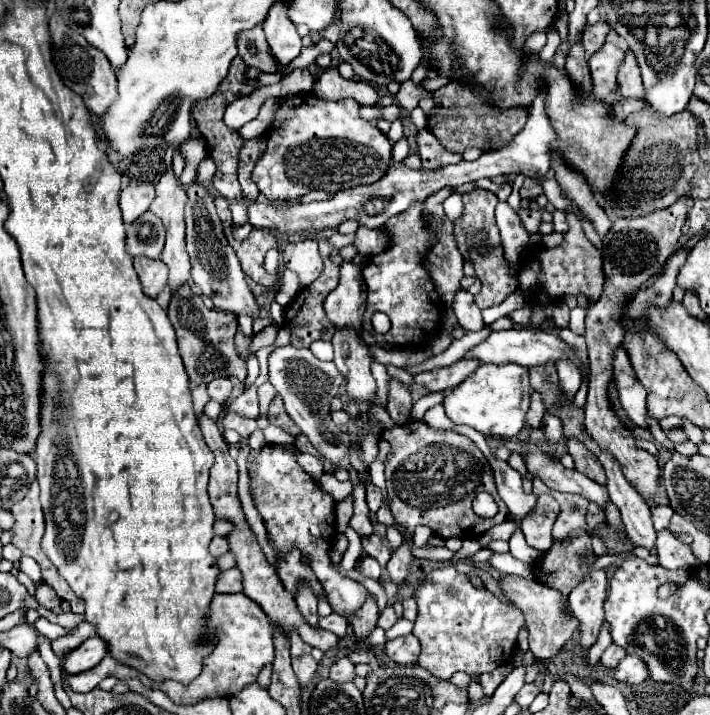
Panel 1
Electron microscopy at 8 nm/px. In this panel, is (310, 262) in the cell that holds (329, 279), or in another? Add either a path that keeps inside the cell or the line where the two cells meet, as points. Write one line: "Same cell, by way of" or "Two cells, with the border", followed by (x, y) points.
Two cells, with the border (302, 288), (312, 285), (313, 281), (316, 281), (317, 277), (322, 273), (324, 265), (318, 250), (318, 242)

